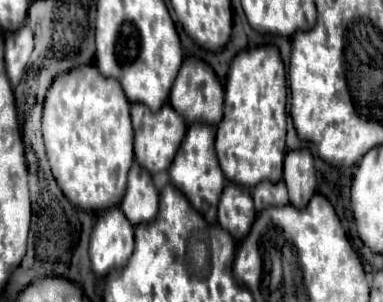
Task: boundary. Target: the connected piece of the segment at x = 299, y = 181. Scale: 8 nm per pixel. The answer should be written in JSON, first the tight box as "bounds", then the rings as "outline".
{"bounds":[284,150,316,208],"outline":[[[294,150],[284,160],[284,184],[294,208],[306,208],[316,192],[316,170],[310,150]]]}

